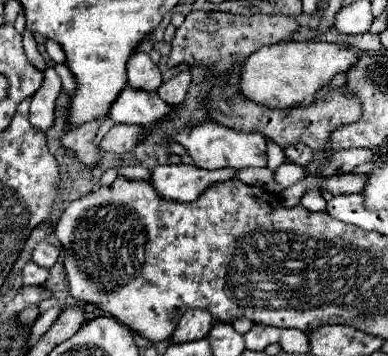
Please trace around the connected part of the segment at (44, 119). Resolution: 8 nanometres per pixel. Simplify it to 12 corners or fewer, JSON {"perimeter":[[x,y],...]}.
{"perimeter":[[55,68],[43,72],[41,88],[31,96],[29,120],[37,130],[53,126],[61,78]]}

